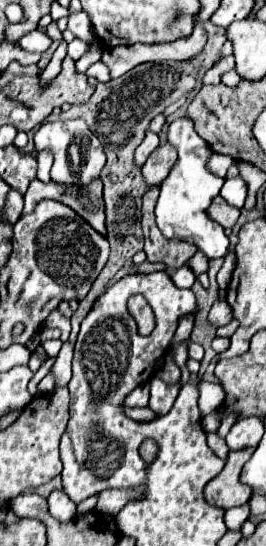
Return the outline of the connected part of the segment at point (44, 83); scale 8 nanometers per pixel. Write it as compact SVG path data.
M66 41L60 43L60 47L56 49L52 61L50 61L48 67L42 71L42 75L40 75L40 87L42 87L42 89L46 89L46 87L50 85L50 81L60 73L60 65L62 65L62 59L64 59L64 57L66 57Z

